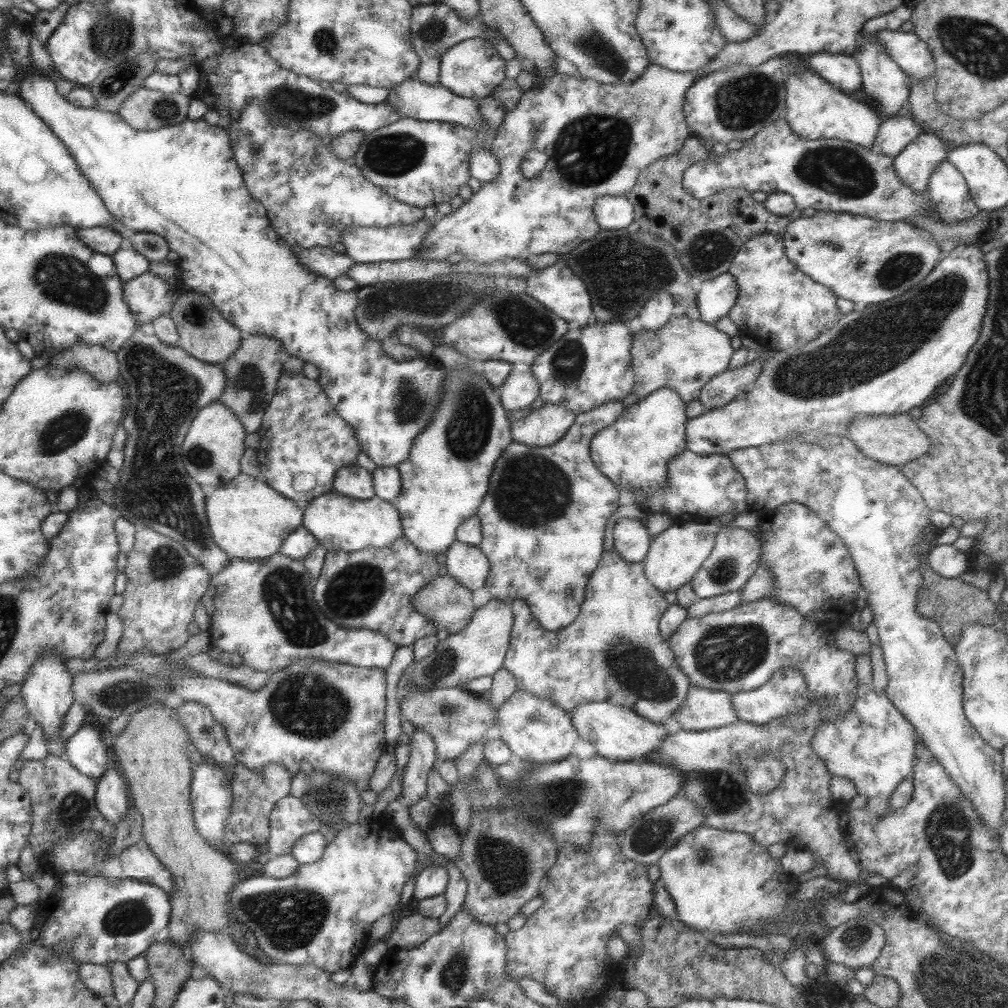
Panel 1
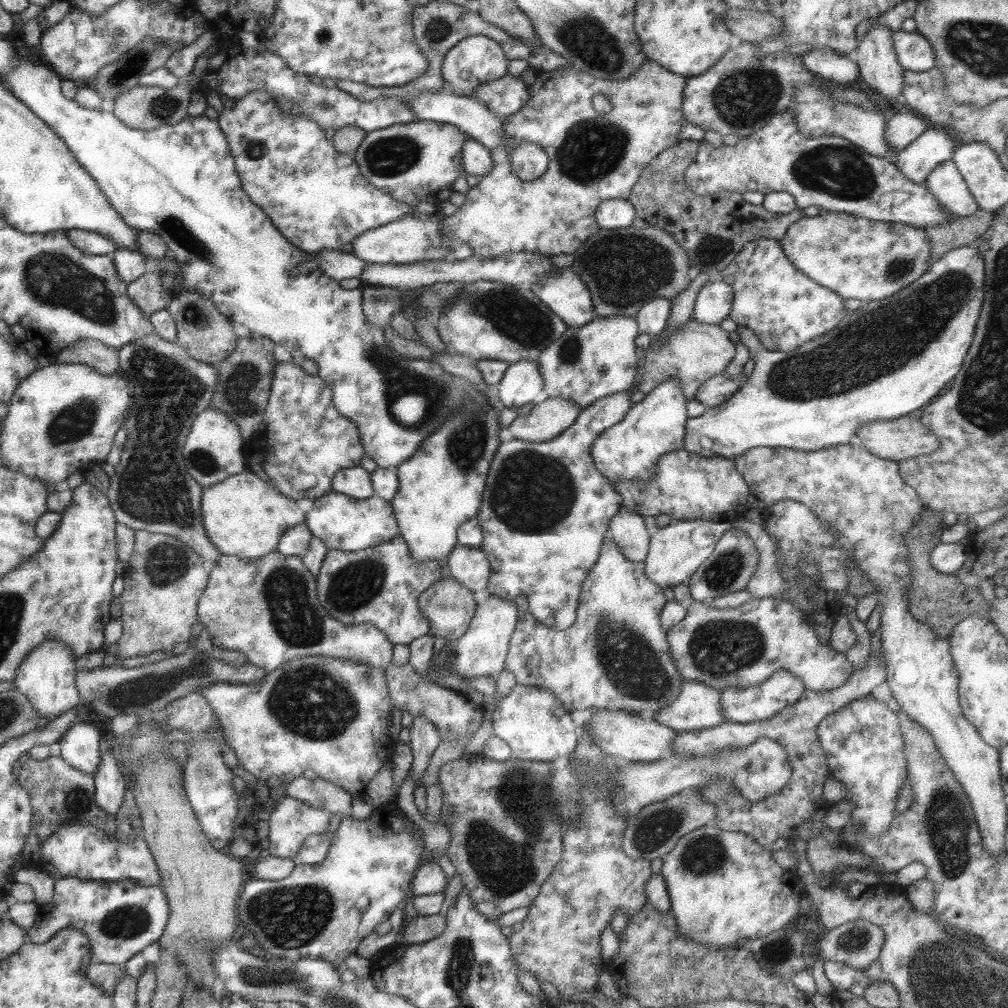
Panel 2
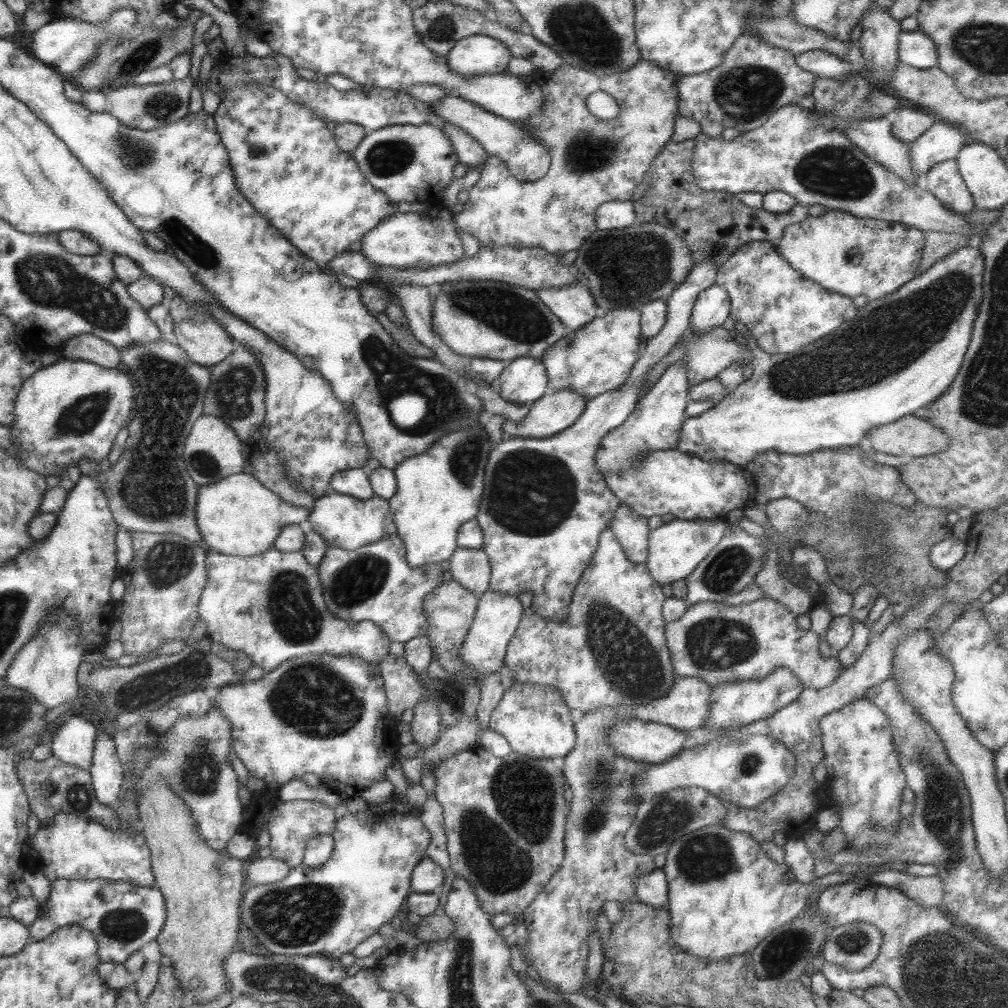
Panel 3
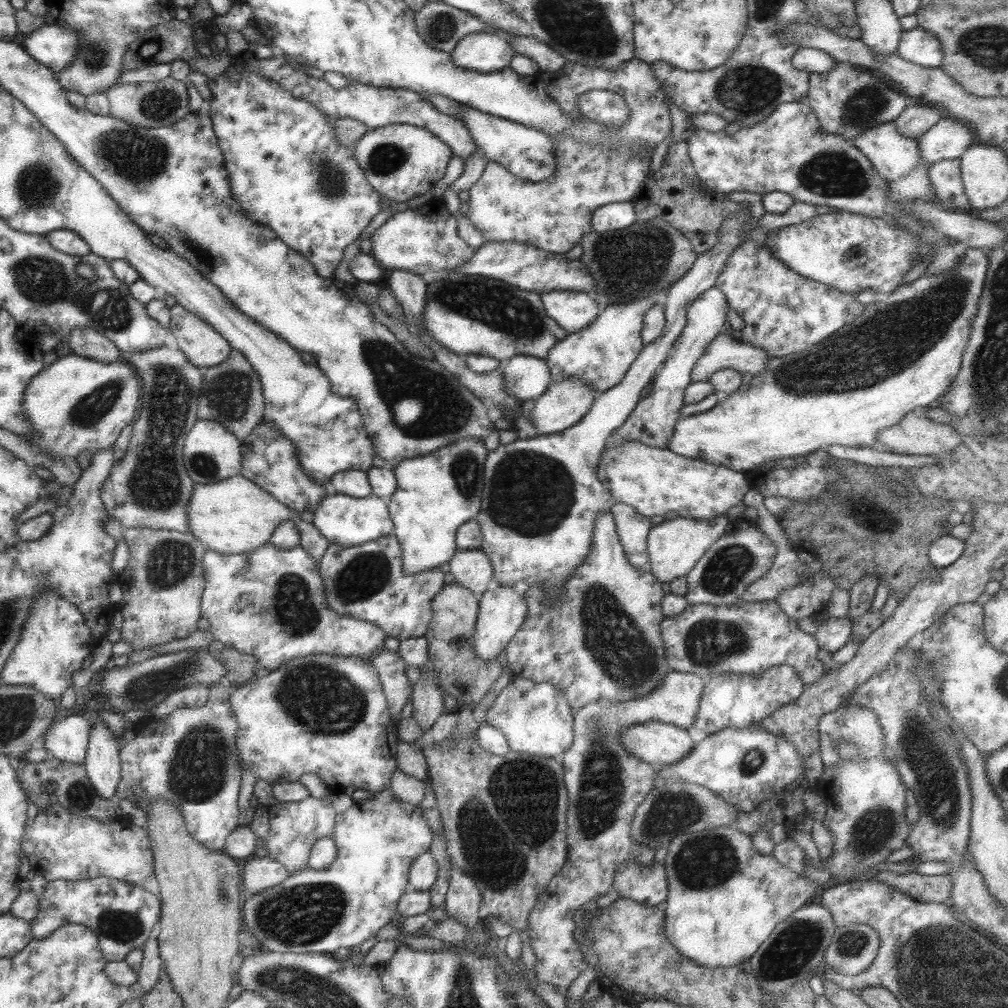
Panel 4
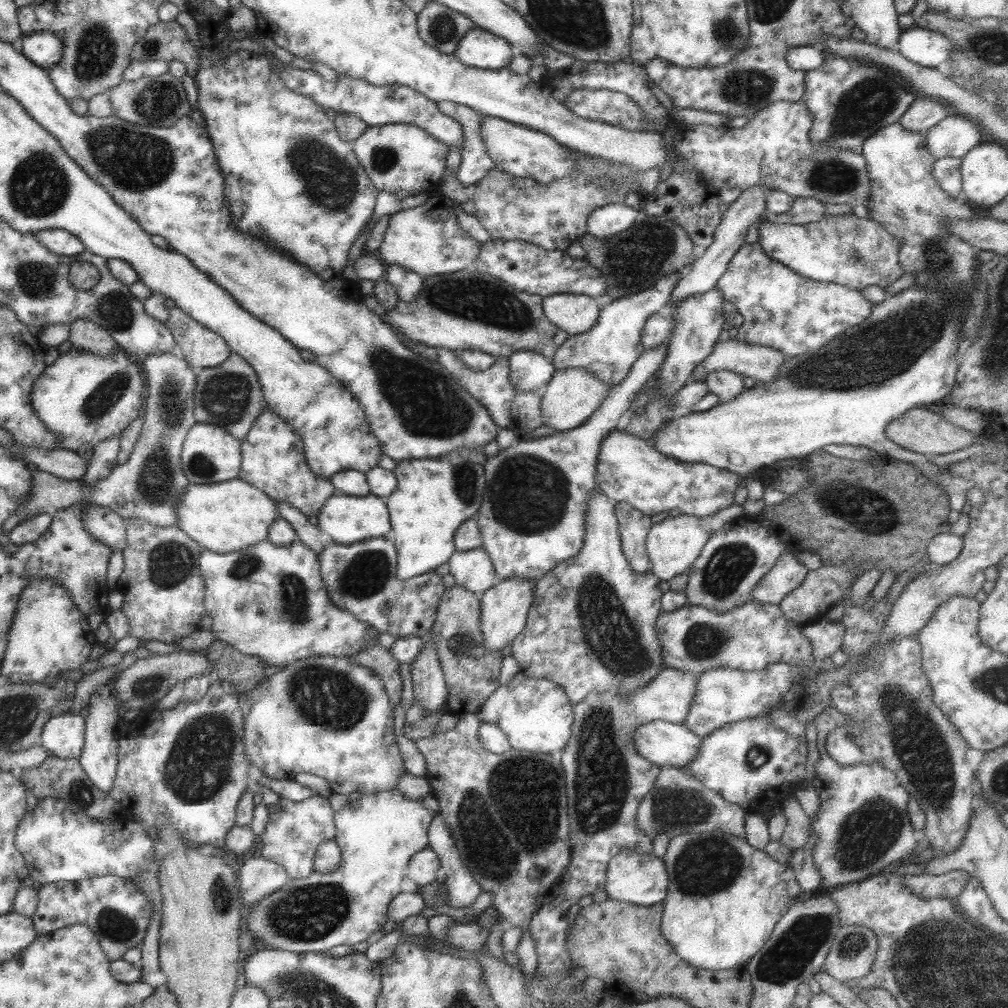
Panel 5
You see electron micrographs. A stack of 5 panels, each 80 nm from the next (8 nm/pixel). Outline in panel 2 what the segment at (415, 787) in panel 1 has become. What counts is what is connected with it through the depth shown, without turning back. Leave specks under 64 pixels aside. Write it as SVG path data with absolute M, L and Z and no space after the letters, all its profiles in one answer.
M423 717L413 719L408 730L408 745L411 747L411 755L413 755L410 776L414 780L415 787L422 786L423 770L427 768L427 763L429 763L433 751L437 749L439 741L439 732L427 719L423 719Z

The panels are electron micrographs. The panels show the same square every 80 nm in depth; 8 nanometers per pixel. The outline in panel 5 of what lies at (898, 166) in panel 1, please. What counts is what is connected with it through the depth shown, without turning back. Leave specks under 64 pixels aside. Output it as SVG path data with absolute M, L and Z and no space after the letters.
M950 113L923 135L927 152L932 159L960 159L971 148L986 141L976 124Z

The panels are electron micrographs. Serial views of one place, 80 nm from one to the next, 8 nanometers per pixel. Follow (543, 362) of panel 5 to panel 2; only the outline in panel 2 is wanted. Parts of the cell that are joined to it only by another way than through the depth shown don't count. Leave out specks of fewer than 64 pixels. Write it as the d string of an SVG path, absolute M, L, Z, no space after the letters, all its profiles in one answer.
M518 360L509 363L501 380L495 386L497 410L519 408L532 403L541 392L543 381L535 362Z

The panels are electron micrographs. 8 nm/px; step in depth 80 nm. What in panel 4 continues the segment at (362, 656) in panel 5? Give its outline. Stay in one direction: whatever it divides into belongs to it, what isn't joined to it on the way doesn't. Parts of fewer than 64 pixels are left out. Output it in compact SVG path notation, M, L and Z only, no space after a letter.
M380 650L367 660L374 665L384 695L391 721L397 725L401 720L400 711L411 700L411 686L405 677L406 664L397 653Z

